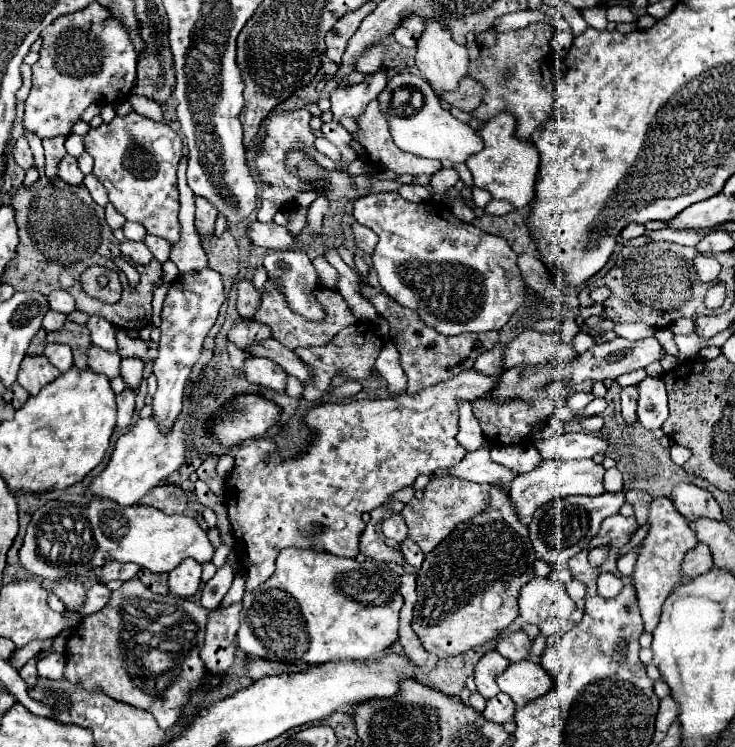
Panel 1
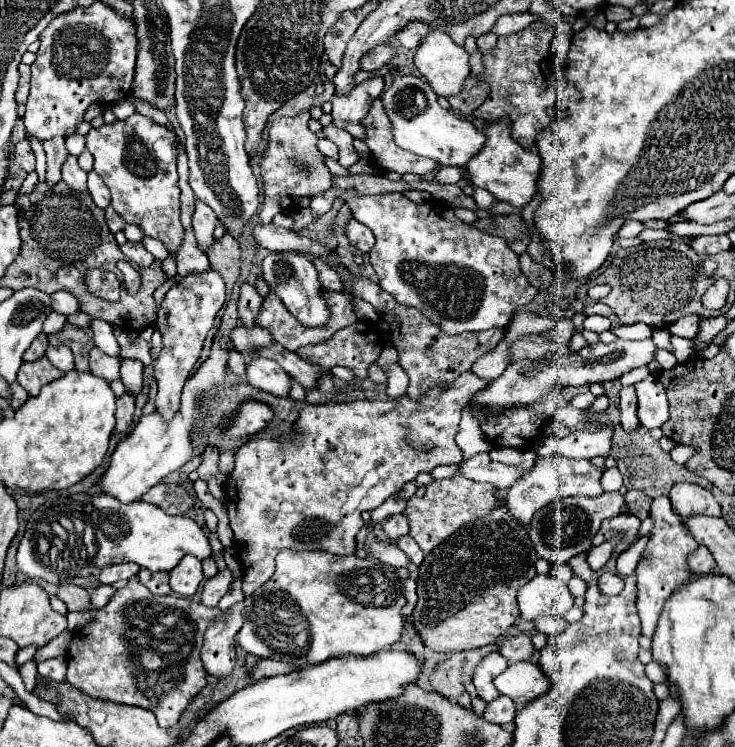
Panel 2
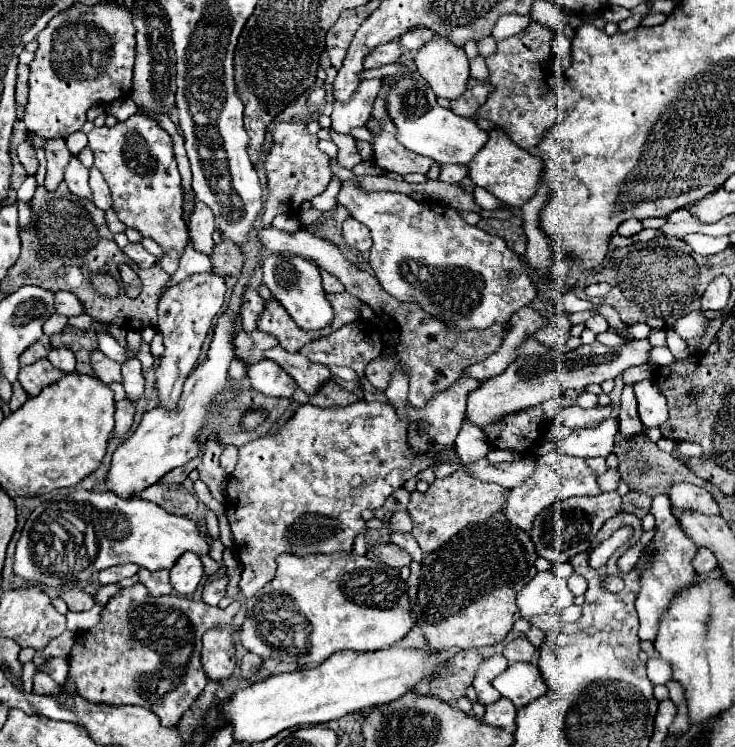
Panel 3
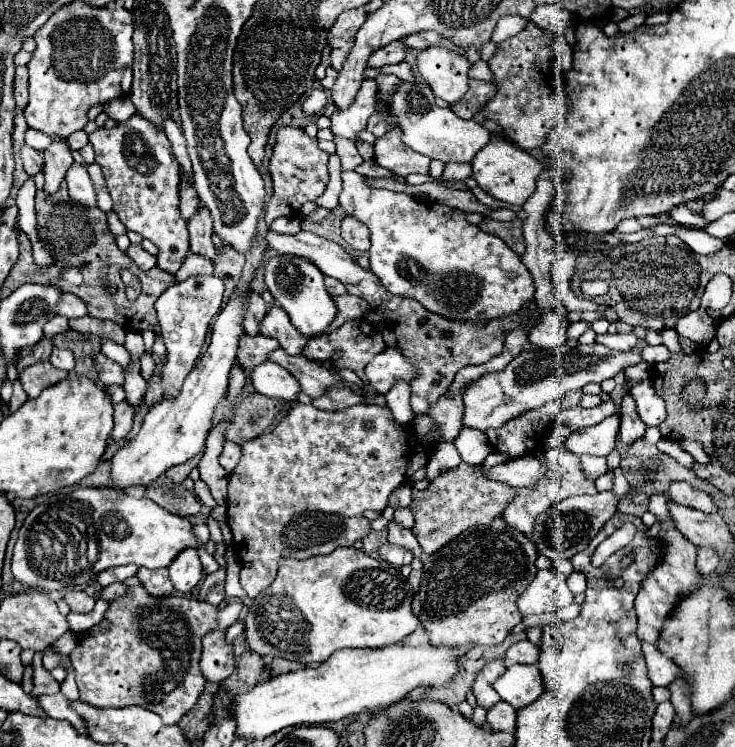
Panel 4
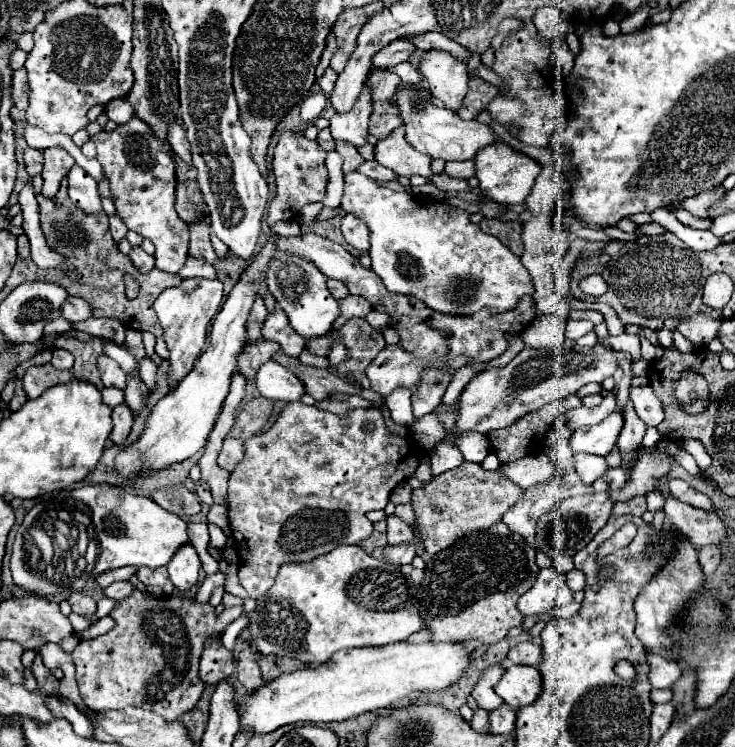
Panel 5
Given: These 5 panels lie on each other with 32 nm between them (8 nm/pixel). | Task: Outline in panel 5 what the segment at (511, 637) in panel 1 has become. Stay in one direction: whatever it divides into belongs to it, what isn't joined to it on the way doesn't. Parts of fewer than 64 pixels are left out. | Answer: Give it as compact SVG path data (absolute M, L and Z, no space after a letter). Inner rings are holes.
M522 642L508 652L508 658L512 664L530 664L538 668L542 662L542 646L538 642Z

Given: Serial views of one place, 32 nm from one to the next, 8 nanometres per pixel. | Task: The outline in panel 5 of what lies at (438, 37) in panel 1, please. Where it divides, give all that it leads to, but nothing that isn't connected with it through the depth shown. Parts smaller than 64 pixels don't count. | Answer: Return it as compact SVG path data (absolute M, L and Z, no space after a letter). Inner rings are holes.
M430 50L420 62L420 72L428 82L430 92L440 98L450 112L462 108L464 94L468 90L468 72L466 64L450 58L440 50Z

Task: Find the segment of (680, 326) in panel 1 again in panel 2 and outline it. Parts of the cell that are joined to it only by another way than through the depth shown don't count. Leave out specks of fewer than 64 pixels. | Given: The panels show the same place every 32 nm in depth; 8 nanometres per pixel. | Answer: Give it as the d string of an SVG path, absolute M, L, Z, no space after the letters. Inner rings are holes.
M690 314L690 316L676 320L668 330L676 336L682 336L682 338L696 338L698 332L700 332L700 320L702 320L700 316Z

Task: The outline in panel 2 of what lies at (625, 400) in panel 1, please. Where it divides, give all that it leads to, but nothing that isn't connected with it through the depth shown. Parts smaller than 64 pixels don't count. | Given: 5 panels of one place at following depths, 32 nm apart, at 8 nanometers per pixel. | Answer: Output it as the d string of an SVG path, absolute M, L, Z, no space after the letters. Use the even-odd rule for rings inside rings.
M624 386L620 390L620 424L624 430L636 430L640 426L636 416L636 392L634 386Z

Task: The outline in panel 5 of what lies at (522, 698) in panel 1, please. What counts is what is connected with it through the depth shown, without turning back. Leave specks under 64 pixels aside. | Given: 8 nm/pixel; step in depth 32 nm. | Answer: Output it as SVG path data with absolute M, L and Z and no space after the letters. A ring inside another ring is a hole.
M534 666L506 668L502 682L496 684L496 694L514 710L536 702L542 692L542 676Z

